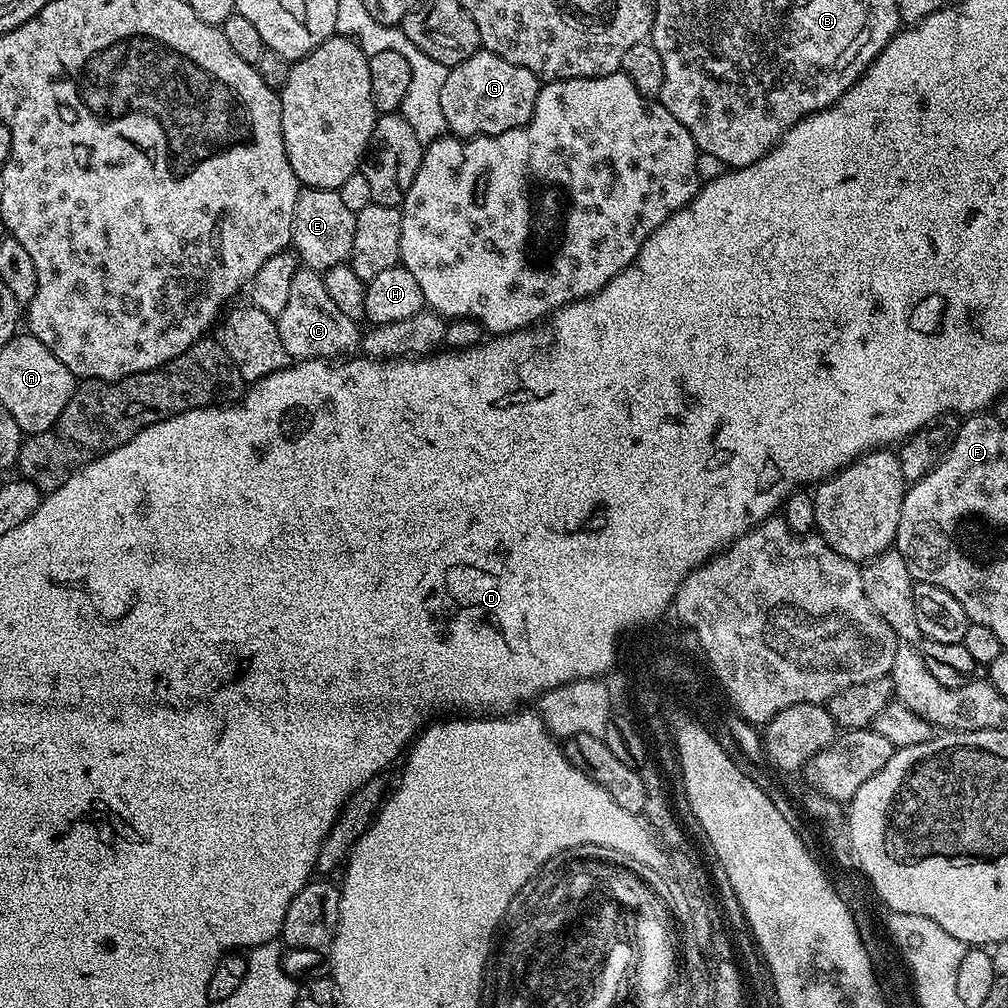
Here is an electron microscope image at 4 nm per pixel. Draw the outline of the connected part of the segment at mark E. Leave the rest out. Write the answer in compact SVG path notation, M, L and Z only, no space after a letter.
M304 188L294 206L291 247L303 267L321 274L327 268L347 264L352 259L356 212L340 195L330 188Z

